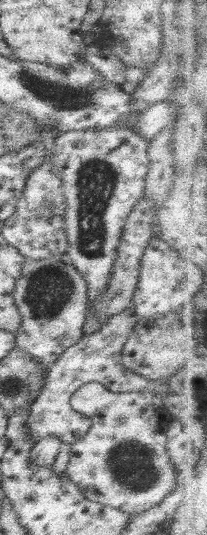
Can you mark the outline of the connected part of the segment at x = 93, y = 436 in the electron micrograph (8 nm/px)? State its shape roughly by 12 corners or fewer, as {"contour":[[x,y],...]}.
{"contour":[[81,385],[92,422],[65,473],[88,500],[133,515],[180,476],[151,391]]}

